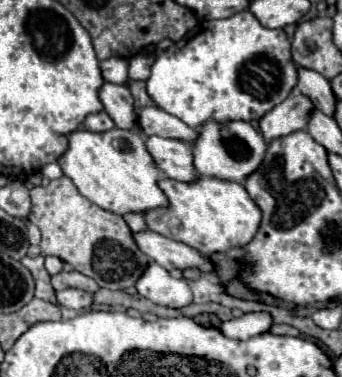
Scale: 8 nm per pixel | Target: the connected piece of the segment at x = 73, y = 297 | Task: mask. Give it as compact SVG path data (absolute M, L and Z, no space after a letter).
M62 289L62 291L56 291L56 299L58 299L58 303L62 307L76 309L76 311L82 311L82 309L92 305L92 293L86 293L82 289Z

